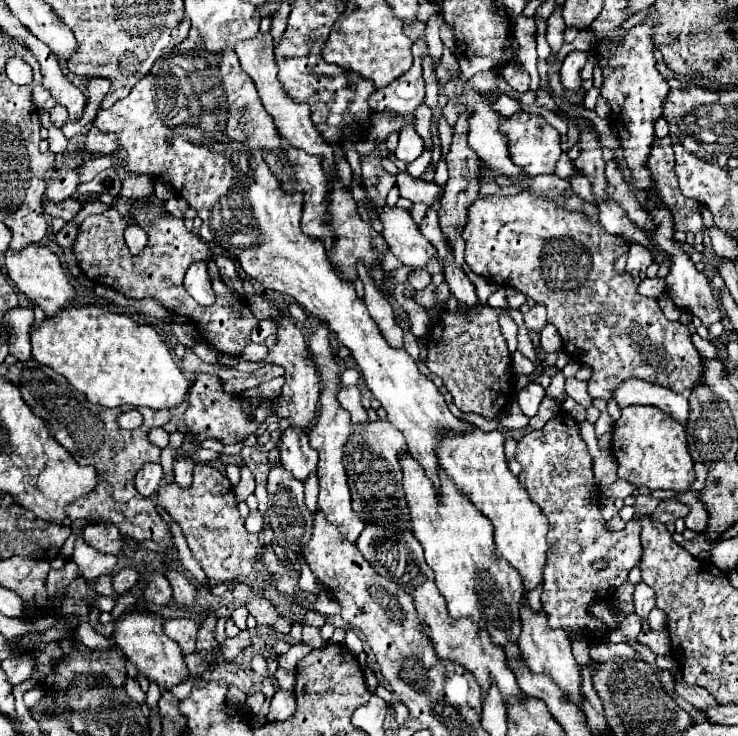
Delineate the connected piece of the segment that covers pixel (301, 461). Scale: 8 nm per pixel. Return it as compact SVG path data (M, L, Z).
M288 428L282 434L278 448L280 448L282 466L288 472L292 472L298 480L306 480L310 472L316 472L318 452L310 448L306 432L294 432L294 428Z

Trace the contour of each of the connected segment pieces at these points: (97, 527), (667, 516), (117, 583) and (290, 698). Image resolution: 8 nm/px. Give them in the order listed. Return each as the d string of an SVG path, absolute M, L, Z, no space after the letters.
M88 524L84 528L84 540L88 546L114 556L120 556L124 548L120 542L120 532L112 524Z
M660 500L660 506L654 510L652 518L658 522L672 522L676 518L688 516L690 506L678 502L678 500Z
M118 572L118 574L114 574L114 578L112 578L112 590L114 590L114 594L120 596L126 590L130 590L138 582L138 576L140 576L138 572Z
M280 690L272 698L268 720L286 720L286 718L290 718L294 714L294 710L296 710L296 698L294 698L294 694L286 692L286 690Z

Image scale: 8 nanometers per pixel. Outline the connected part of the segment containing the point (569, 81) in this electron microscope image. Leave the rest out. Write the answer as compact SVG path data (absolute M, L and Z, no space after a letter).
M572 52L566 56L564 64L562 64L562 70L560 70L560 82L564 88L576 92L576 94L586 94L582 88L580 88L580 68L586 64L588 60L588 54L586 52Z

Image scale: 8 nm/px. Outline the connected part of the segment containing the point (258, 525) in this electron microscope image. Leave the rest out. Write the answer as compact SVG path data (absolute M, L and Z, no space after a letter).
M254 510L254 512L248 514L248 518L246 518L246 530L254 532L254 534L262 532L262 514L258 510Z

